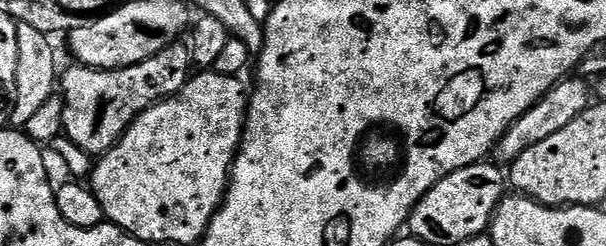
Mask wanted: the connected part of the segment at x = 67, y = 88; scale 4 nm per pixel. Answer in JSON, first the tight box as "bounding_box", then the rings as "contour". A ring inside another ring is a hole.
{"bounding_box":[60,44,192,156],"contour":[[[175,44],[156,56],[124,70],[74,68],[61,75],[60,94],[64,99],[64,134],[91,156],[107,154],[130,124],[150,106],[173,98],[184,88],[192,74],[190,47]]]}

